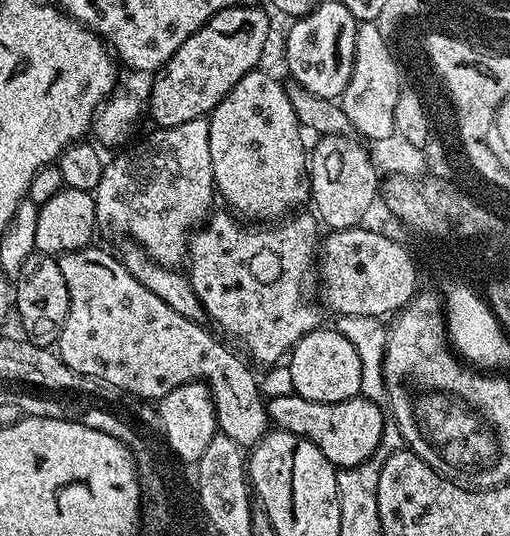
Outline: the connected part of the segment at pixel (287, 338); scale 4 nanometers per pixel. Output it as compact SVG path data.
M301 210L277 223L242 222L232 211L224 211L214 211L207 223L188 237L189 282L208 319L214 320L227 335L234 336L259 363L284 361L307 333L323 324L323 308L315 299L319 292L319 276L315 271L315 261L319 256L318 217L312 211Z

